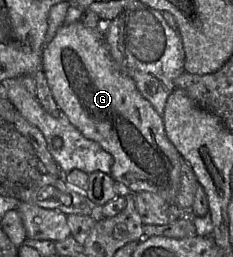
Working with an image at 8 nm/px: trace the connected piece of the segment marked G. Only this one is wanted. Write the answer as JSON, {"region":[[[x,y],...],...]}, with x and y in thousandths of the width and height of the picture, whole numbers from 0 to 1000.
{"region":[[[352,82],[270,93],[232,148],[185,187],[180,268],[202,300],[245,412],[369,537],[421,553],[489,619],[476,689],[532,743],[670,751],[734,790],[777,720],[785,607],[708,518],[695,451],[627,389],[575,311],[481,226],[451,156],[446,113],[378,109]]]}

